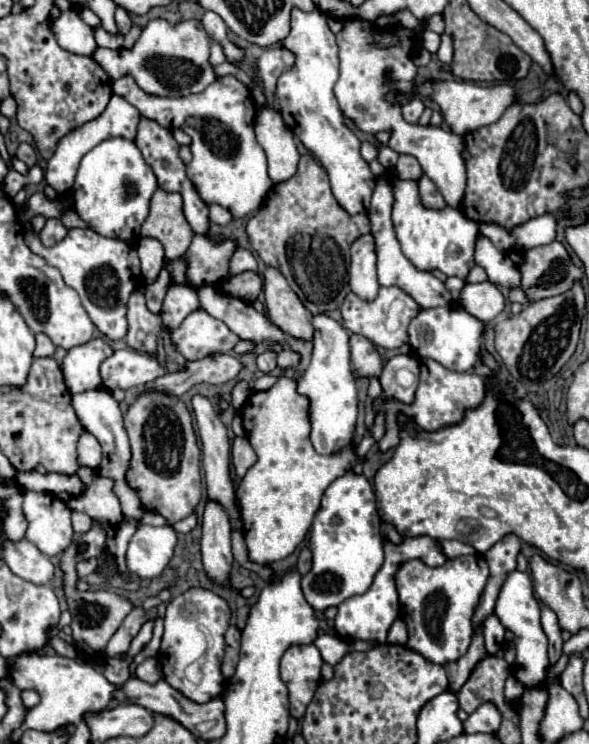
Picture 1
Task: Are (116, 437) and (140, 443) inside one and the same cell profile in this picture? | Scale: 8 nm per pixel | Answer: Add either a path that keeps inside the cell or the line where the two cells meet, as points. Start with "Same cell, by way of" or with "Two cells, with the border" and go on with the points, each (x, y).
Two cells, with the border (125, 410), (124, 427), (130, 440), (131, 449), (131, 459), (125, 478), (127, 484), (137, 493), (144, 511)

